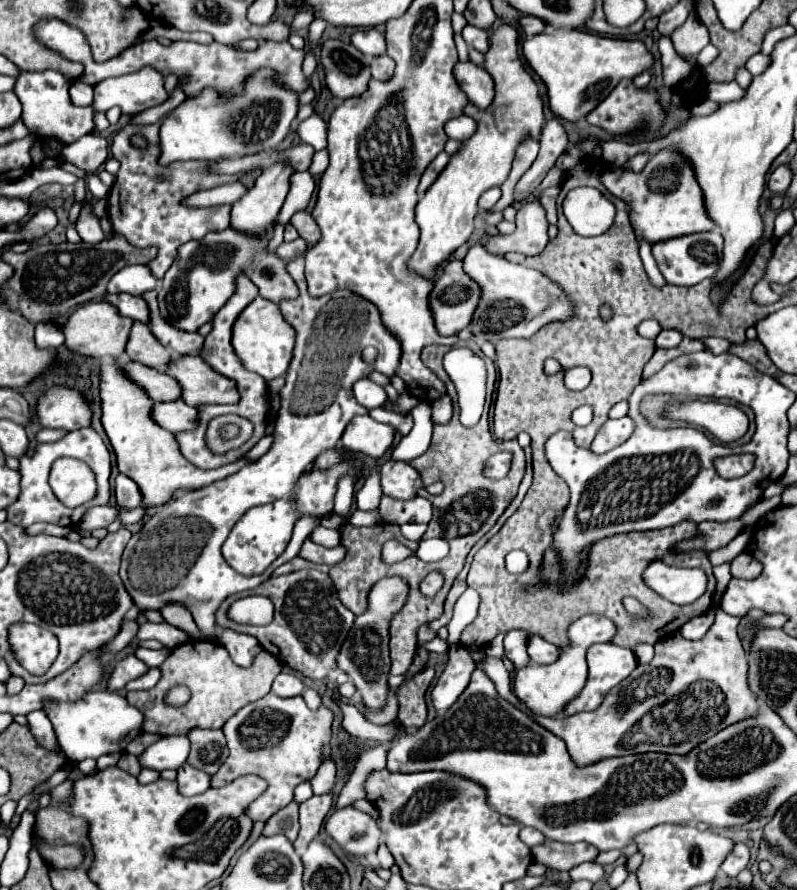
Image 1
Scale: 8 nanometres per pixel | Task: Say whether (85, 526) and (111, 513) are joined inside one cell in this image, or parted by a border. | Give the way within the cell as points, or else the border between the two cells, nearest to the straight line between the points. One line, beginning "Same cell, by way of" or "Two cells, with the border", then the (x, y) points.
Same cell, by way of (88, 523)

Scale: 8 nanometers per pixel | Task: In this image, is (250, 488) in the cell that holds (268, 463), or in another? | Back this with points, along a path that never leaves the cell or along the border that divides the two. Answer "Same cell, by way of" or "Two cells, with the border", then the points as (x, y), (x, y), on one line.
Same cell, by way of (261, 475)

